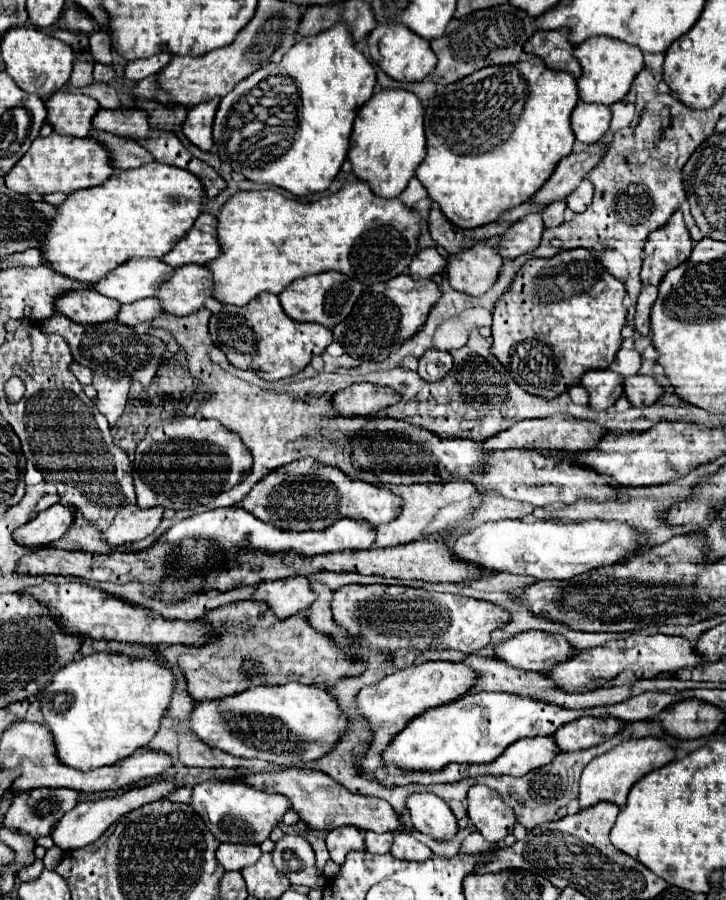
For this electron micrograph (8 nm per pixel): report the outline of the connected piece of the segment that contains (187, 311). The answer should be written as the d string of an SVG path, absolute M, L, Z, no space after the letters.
M183 265L175 271L175 277L163 285L157 293L159 301L163 301L163 311L173 315L191 315L205 307L205 301L213 297L213 273L207 265Z

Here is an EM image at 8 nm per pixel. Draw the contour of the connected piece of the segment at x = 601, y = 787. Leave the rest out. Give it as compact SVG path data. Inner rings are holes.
M647 737L647 739L627 739L627 741L619 743L615 749L593 759L583 769L583 775L579 781L579 795L577 795L579 809L593 807L601 801L609 801L609 803L615 803L617 807L625 807L627 795L629 795L629 789L633 787L633 783L639 781L649 771L667 765L671 759L673 759L673 749L661 739Z

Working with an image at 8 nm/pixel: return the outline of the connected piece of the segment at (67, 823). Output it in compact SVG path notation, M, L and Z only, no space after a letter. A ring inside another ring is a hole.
M157 781L157 783L151 783L147 787L137 787L137 789L131 789L119 797L111 797L111 799L99 799L99 801L85 801L85 803L77 803L69 813L63 815L63 819L59 821L59 825L53 829L51 837L55 841L57 847L61 847L63 851L71 851L71 849L79 849L79 847L85 847L93 841L97 841L101 837L101 833L111 825L115 823L121 815L133 811L133 809L139 809L151 801L157 801L161 799L163 795L169 795L173 789L177 787L175 781Z

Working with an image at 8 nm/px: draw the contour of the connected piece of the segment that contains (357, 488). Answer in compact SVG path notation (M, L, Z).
M303 459L267 473L267 477L263 477L259 483L253 485L253 489L245 495L239 507L247 509L259 521L271 523L285 531L287 529L323 531L331 527L337 519L345 519L345 517L355 521L365 521L377 527L399 515L401 501L387 489L375 487L365 481L349 479L337 467L327 467L321 465L319 461Z

